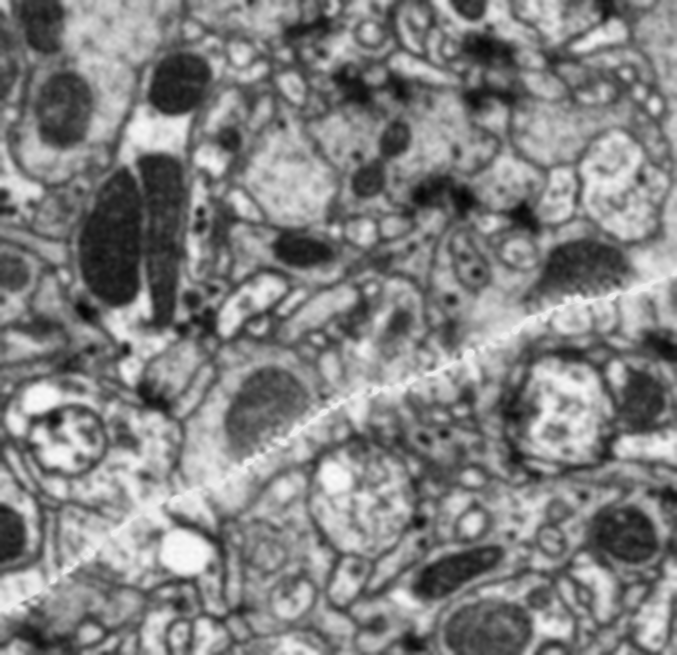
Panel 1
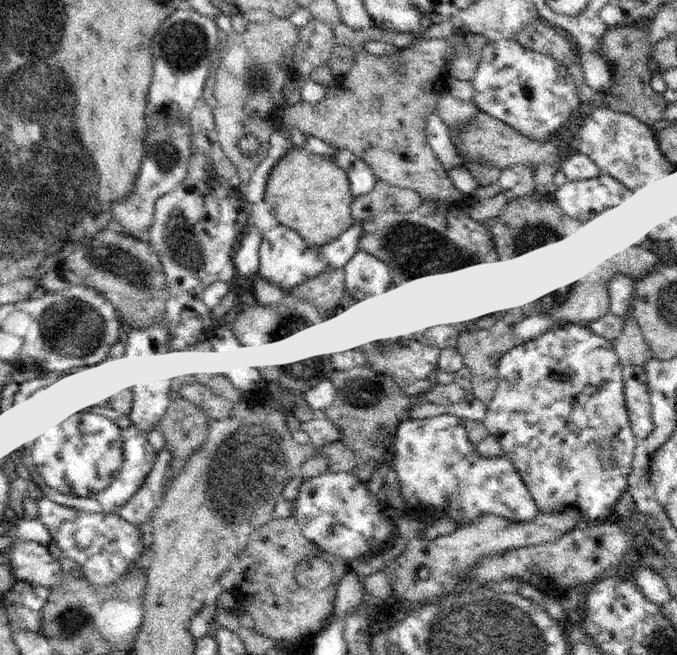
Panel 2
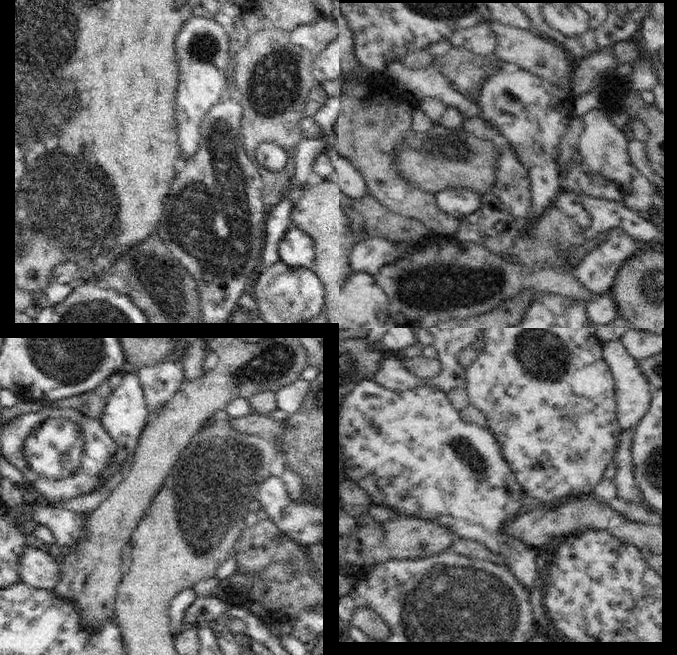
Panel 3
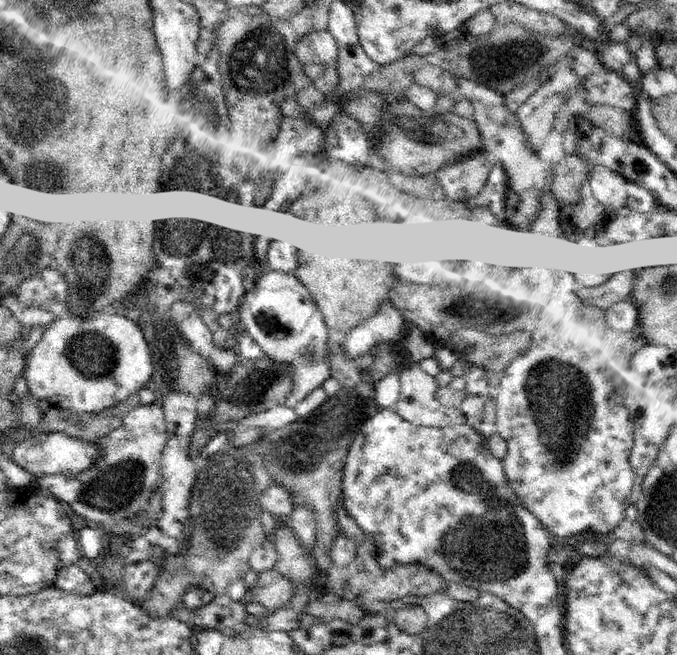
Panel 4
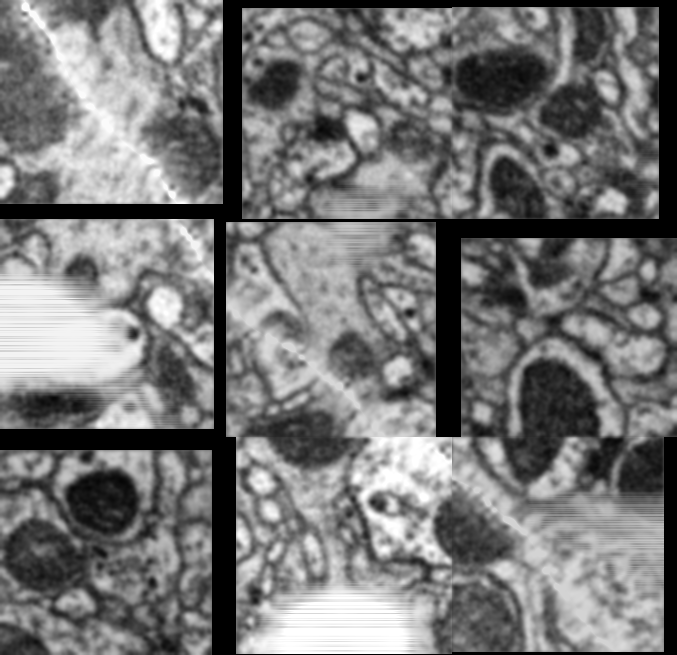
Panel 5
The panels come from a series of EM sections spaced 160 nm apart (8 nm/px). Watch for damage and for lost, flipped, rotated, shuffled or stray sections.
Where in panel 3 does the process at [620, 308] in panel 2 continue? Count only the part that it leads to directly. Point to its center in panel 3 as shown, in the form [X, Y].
[597, 271]

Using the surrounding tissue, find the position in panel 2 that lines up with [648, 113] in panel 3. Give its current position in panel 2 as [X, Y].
[657, 97]

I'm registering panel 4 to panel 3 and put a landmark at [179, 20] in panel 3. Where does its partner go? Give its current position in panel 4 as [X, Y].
[159, 5]

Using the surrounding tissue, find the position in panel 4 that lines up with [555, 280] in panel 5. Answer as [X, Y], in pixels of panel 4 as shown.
[545, 280]

